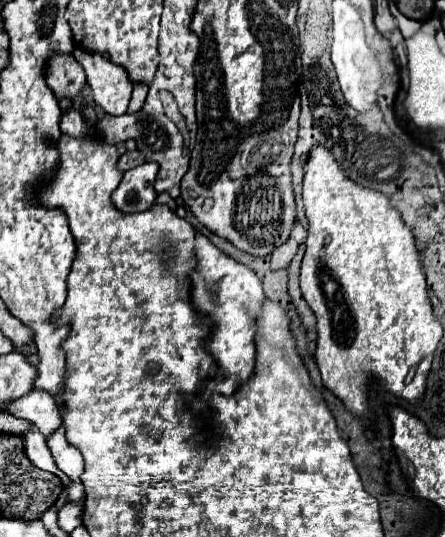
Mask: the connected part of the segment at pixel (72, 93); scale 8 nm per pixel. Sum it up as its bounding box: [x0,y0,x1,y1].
[47,55,85,99]

